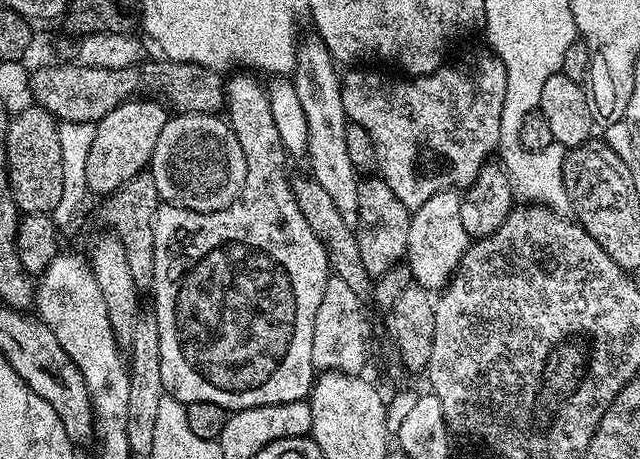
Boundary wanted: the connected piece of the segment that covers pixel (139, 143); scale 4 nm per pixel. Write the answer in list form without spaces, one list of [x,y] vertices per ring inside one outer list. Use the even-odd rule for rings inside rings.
[[[131,100],[112,108],[96,124],[96,136],[92,143],[92,150],[88,157],[87,166],[87,188],[90,192],[99,196],[105,196],[118,190],[128,180],[132,180],[137,174],[143,173],[149,167],[152,148],[156,148],[156,140],[160,136],[160,131],[164,129],[164,124],[168,117],[168,110],[161,101],[158,100]]]

